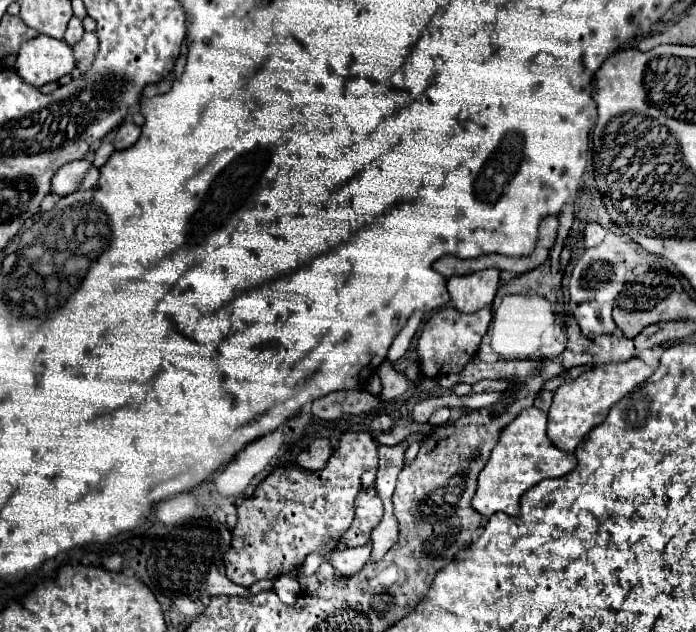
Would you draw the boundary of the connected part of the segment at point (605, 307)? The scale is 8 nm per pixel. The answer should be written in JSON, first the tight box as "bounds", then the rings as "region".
{"bounds":[574,302,616,338],"region":[[[582,302],[574,310],[574,318],[586,338],[596,338],[600,334],[612,334],[616,324],[612,320],[612,304]]]}

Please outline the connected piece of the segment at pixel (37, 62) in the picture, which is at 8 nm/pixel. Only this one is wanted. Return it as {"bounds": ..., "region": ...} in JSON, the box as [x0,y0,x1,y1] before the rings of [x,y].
{"bounds":[16,36,76,86],"region":[[[38,36],[22,44],[16,60],[16,72],[20,78],[34,86],[42,86],[52,80],[60,80],[76,68],[72,48],[64,40],[52,36]]]}

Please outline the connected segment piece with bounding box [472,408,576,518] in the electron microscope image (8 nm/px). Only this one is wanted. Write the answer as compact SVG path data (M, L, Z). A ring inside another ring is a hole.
M528 408L522 410L522 414L500 432L500 442L492 450L478 478L478 490L472 498L472 508L476 512L486 518L494 512L506 512L510 516L516 516L520 512L520 498L526 490L546 478L562 478L576 468L576 456L556 448L546 436L546 422L546 412L538 408Z

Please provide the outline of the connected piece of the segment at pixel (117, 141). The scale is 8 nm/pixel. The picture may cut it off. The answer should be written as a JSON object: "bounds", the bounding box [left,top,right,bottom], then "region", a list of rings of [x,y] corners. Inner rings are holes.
{"bounds":[114,120,140,150],"region":[[[126,120],[118,126],[118,132],[116,132],[116,138],[114,138],[114,146],[116,150],[124,150],[128,146],[132,146],[140,136],[140,126],[136,126],[134,122]]]}

